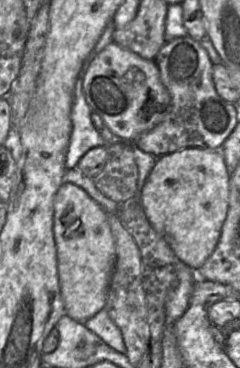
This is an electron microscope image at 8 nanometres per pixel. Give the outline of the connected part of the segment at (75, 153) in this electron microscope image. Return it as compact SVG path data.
M79 74L75 84L71 108L72 132L66 153L66 169L77 168L80 159L90 149L108 146L91 121L92 110L87 104L82 88L84 75Z

